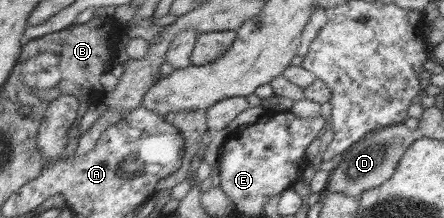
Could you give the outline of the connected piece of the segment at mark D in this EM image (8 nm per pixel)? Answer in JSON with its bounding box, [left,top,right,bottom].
[326,123,419,202]

